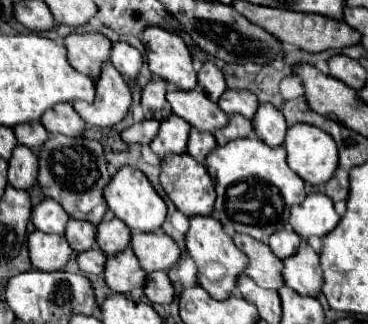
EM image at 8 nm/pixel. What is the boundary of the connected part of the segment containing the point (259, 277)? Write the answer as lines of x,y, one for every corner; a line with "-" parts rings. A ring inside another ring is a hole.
234,235
234,243
248,255
250,263
246,267
246,275
252,277
264,289
280,289
284,287
284,277
280,271
284,263
272,253
272,249
248,235

